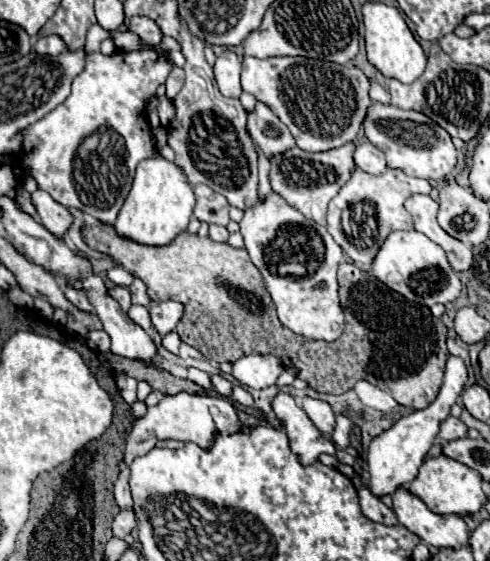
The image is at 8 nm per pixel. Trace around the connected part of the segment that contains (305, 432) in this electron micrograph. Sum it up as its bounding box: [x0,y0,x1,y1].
[272,391,336,465]

